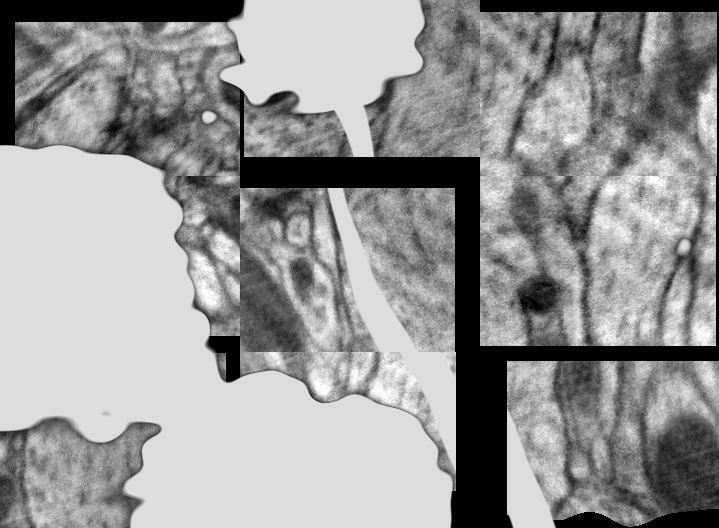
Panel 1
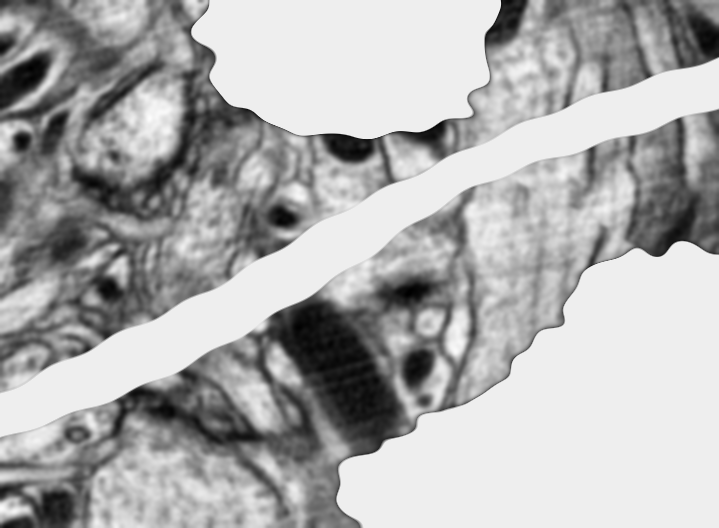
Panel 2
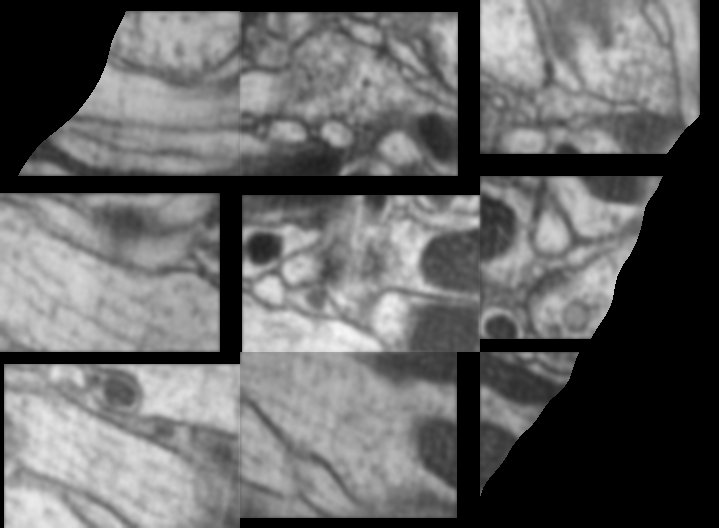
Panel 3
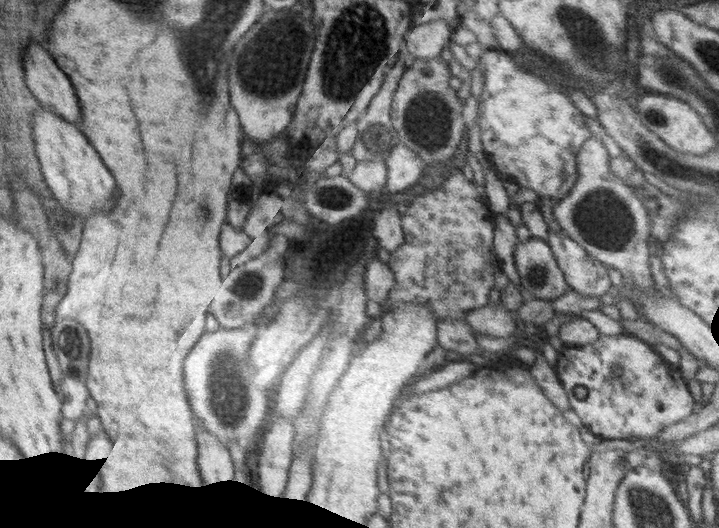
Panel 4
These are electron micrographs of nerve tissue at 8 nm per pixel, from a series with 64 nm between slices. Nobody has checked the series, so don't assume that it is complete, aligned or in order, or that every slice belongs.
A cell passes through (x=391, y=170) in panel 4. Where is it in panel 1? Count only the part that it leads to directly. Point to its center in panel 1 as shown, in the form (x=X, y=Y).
(x=185, y=167)

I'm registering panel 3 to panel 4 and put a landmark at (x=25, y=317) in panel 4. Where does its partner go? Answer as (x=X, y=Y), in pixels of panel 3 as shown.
(x=123, y=444)

